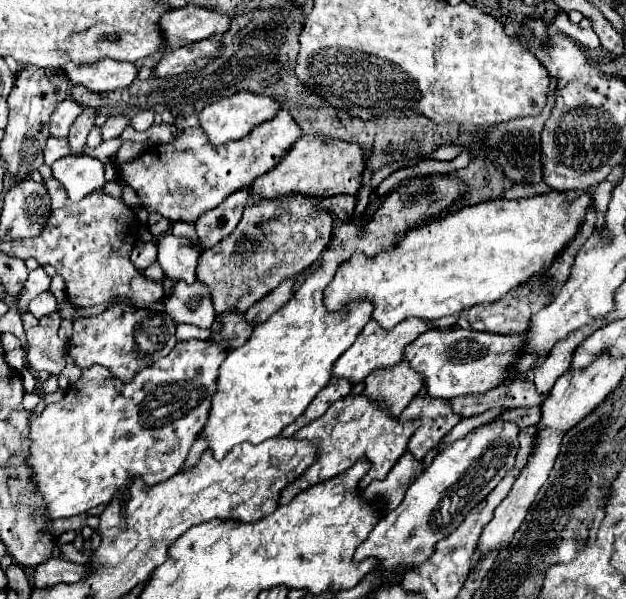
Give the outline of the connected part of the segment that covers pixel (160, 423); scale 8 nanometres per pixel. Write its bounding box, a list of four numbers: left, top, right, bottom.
[30,340,230,520]

